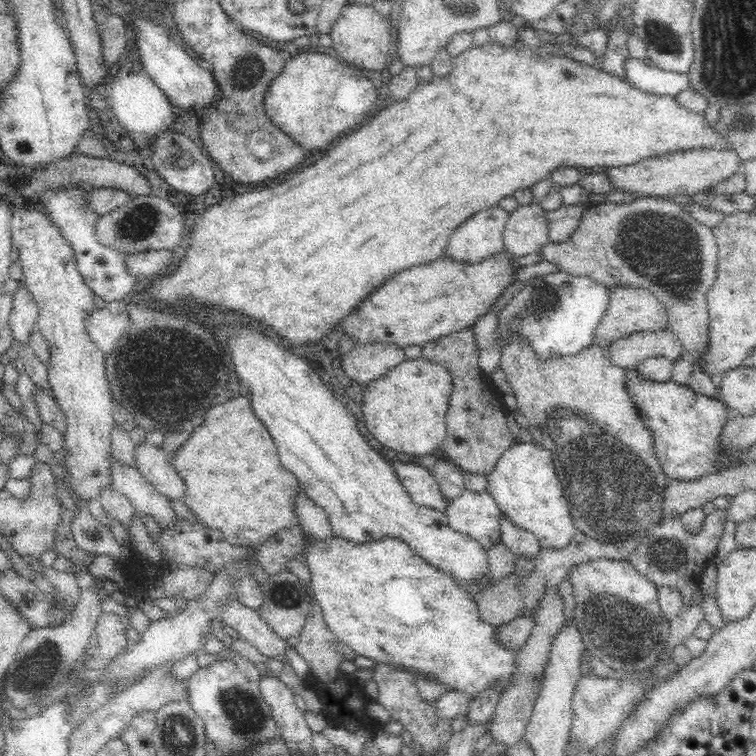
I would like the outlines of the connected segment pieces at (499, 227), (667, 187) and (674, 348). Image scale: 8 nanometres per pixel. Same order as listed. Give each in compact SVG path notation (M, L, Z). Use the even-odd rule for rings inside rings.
M498 205L476 212L465 220L450 236L445 252L454 256L454 259L476 263L488 256L505 250L505 226L508 222L509 212Z
M694 146L684 150L670 150L626 166L609 167L607 175L623 190L641 196L690 195L708 191L732 175L742 172L744 161L746 160L730 146Z
M670 328L658 331L628 332L612 338L607 344L612 364L624 370L636 369L648 356L665 356L675 359L684 354L675 334Z

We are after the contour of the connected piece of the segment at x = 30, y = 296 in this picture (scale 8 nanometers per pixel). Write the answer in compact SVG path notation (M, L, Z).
M26 279L20 280L14 294L12 294L12 311L9 317L9 326L13 330L13 336L22 342L26 342L28 332L35 327L38 317L37 303L34 292L30 292Z

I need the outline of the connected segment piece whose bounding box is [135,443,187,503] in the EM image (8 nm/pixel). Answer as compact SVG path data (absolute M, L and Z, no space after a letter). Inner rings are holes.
M146 443L136 446L135 451L138 471L164 496L184 503L187 486L174 466L173 456Z

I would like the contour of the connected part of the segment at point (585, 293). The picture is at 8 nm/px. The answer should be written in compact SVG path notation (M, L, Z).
M561 271L556 274L546 274L535 278L527 283L520 291L518 296L514 297L499 314L499 329L497 336L502 328L510 330L521 330L529 336L536 352L544 356L552 354L574 354L580 348L597 343L596 331L597 326L606 316L606 310L610 307L612 298L612 287L602 283L600 279L594 279L590 275L573 276L572 274Z

